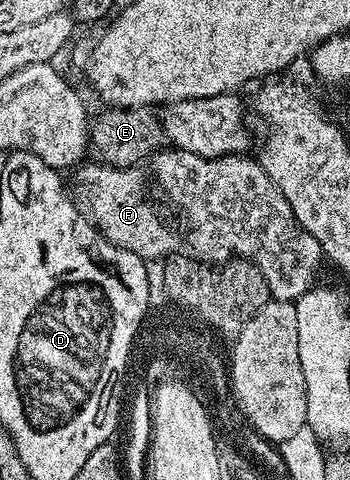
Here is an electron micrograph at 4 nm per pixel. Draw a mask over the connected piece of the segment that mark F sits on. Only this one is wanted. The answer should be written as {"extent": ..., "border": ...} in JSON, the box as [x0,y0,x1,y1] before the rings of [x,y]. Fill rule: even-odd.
{"extent":[73,146,324,301],"border":[[[174,146],[164,147],[158,152],[152,152],[150,157],[143,161],[142,164],[131,164],[127,168],[121,168],[113,164],[105,164],[102,162],[94,162],[95,164],[87,164],[83,162],[74,169],[75,172],[75,188],[73,184],[73,196],[76,201],[85,209],[88,216],[91,217],[91,223],[99,229],[99,232],[109,242],[113,242],[117,246],[125,246],[127,250],[133,254],[137,254],[145,262],[151,260],[162,261],[164,258],[170,258],[176,254],[191,254],[194,259],[199,262],[210,262],[215,266],[226,265],[232,258],[242,258],[250,260],[256,264],[264,277],[267,279],[267,286],[271,291],[272,297],[276,300],[297,301],[301,298],[301,294],[305,294],[316,283],[315,271],[319,268],[319,263],[324,263],[323,248],[317,242],[317,238],[313,238],[313,234],[309,234],[303,229],[297,221],[293,210],[289,206],[289,202],[285,198],[285,194],[281,194],[281,190],[269,178],[269,174],[265,174],[265,170],[260,166],[258,159],[252,158],[250,155],[240,154],[237,156],[222,156],[221,158],[201,158],[192,152],[181,152]],[[203,240],[203,248],[199,248],[194,252],[194,248]]]}

